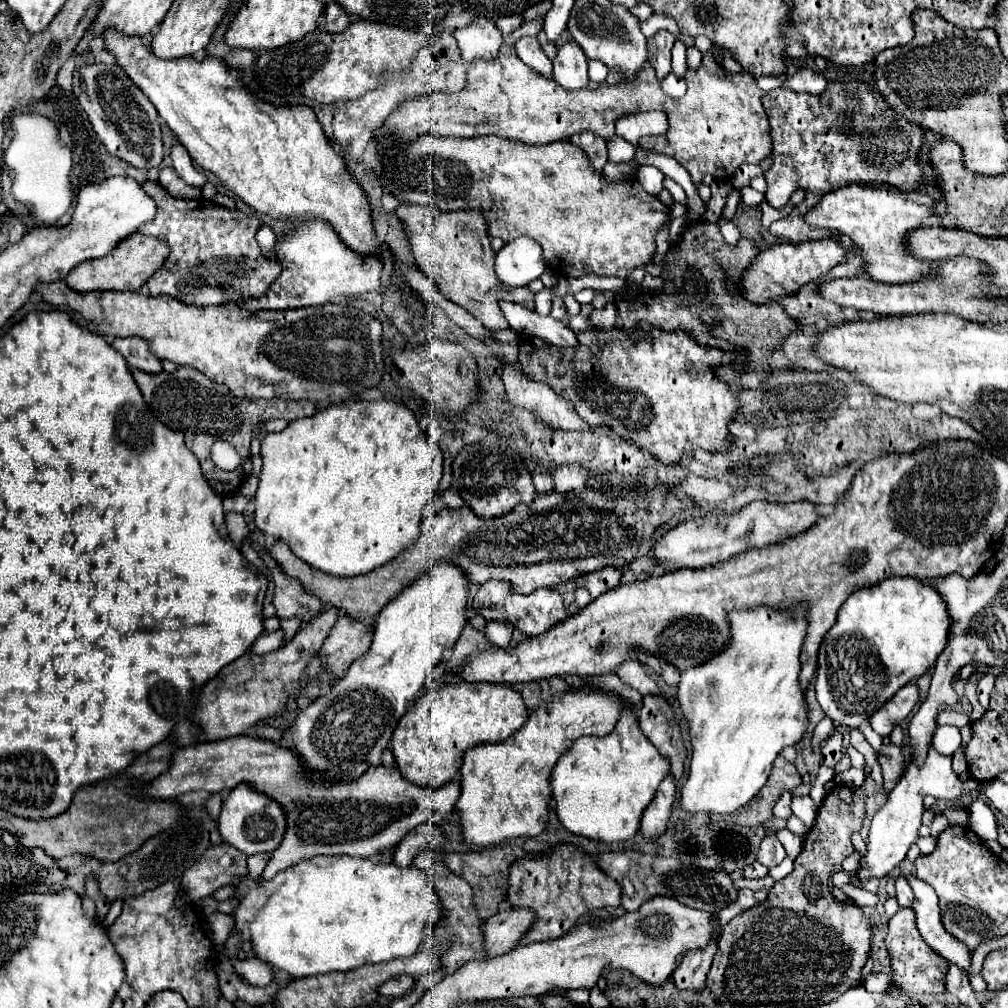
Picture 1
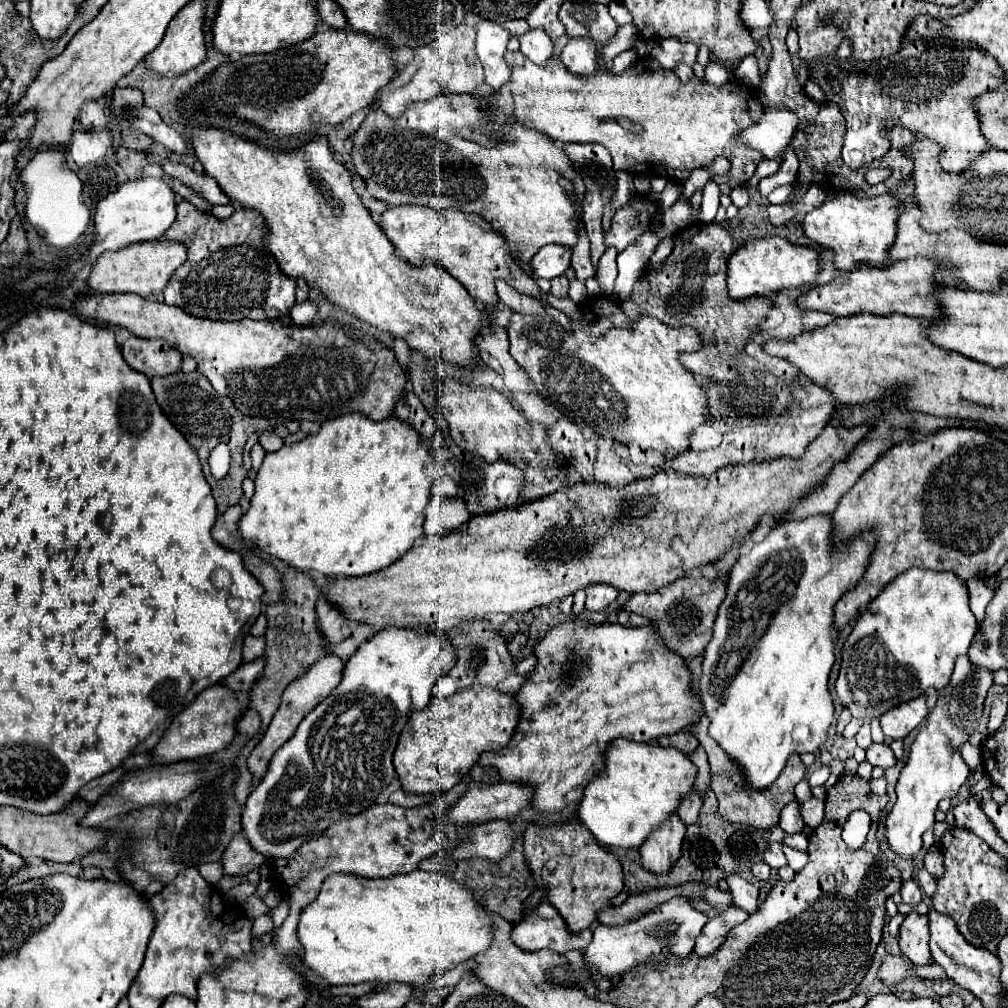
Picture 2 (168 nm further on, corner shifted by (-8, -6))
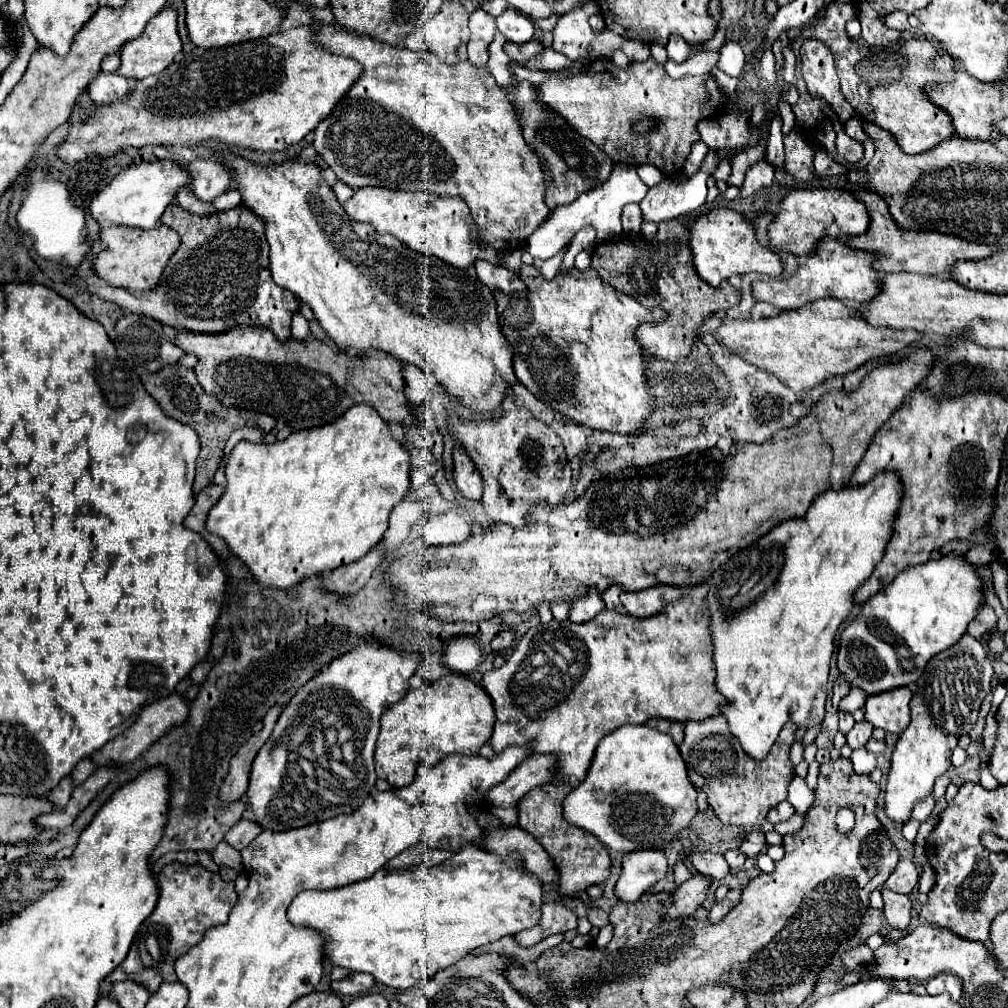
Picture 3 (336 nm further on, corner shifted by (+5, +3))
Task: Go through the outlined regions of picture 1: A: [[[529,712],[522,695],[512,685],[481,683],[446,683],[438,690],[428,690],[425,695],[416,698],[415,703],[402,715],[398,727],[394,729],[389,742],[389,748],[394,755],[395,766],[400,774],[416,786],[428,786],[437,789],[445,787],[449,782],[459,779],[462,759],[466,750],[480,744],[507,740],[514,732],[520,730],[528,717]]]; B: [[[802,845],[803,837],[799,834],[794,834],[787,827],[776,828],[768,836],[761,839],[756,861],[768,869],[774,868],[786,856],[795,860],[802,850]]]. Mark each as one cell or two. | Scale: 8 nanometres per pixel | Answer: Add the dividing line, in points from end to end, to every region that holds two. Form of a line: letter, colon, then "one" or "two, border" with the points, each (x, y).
A: one
B: two, border (774, 831), (781, 843), (787, 855)

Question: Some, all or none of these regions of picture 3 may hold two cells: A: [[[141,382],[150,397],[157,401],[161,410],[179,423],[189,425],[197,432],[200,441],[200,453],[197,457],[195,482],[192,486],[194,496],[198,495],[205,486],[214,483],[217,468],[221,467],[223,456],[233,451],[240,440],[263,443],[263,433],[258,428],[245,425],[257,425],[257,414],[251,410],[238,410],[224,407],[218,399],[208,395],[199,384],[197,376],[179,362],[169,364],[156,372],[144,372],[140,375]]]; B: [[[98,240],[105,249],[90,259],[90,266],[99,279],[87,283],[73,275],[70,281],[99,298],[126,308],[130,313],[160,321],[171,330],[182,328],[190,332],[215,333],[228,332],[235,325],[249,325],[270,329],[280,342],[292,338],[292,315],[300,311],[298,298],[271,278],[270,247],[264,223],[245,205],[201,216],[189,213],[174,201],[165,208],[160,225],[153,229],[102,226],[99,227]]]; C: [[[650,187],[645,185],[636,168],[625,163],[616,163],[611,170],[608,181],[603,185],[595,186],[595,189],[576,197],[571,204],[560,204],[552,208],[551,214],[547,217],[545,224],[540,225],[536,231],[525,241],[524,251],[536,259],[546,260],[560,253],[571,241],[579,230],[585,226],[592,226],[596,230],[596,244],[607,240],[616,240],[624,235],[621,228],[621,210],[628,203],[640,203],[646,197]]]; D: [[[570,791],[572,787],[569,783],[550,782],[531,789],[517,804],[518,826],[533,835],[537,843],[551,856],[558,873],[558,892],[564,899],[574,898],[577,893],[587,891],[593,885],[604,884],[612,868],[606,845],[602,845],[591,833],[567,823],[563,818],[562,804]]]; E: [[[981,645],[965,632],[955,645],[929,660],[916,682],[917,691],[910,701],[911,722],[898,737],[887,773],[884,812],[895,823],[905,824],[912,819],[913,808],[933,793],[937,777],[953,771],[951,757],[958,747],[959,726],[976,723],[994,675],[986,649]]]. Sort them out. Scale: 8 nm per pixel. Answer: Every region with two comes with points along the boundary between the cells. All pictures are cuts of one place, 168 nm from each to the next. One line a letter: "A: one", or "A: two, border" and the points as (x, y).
A: two, border (245, 426), (239, 426), (228, 437), (222, 449), (223, 455)
B: two, border (160, 224), (172, 228), (178, 234), (179, 243), (155, 286), (136, 294), (99, 279)
C: one
D: one
E: one

